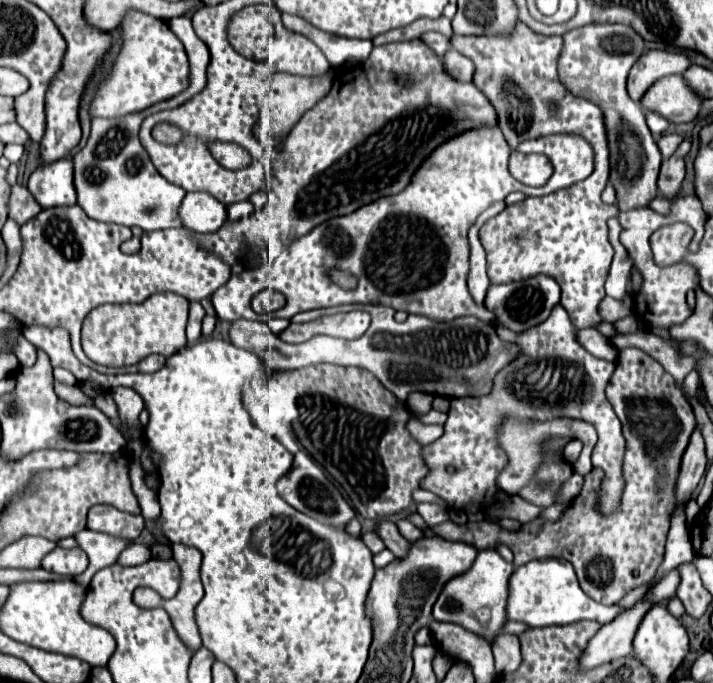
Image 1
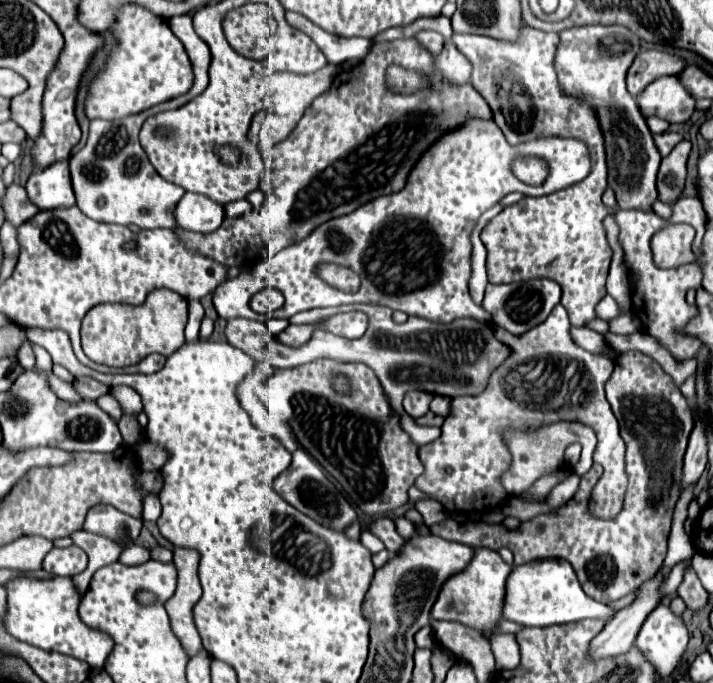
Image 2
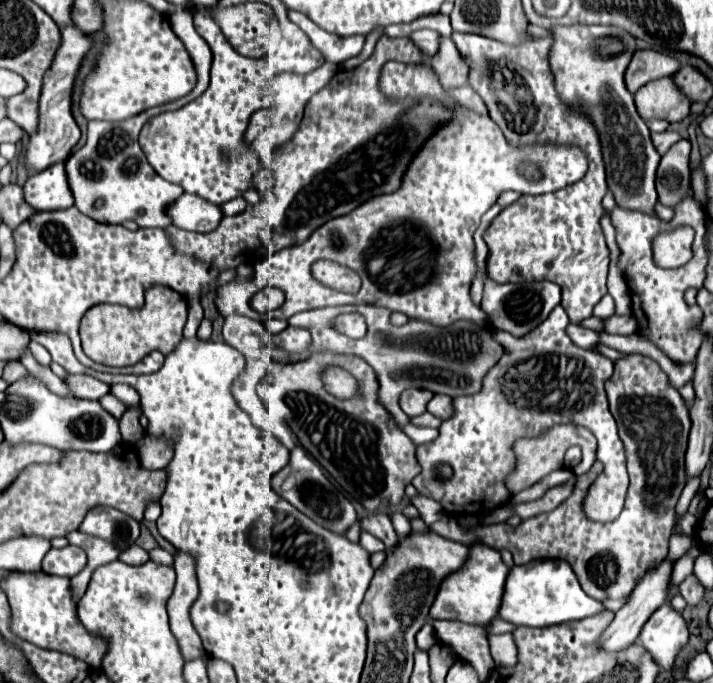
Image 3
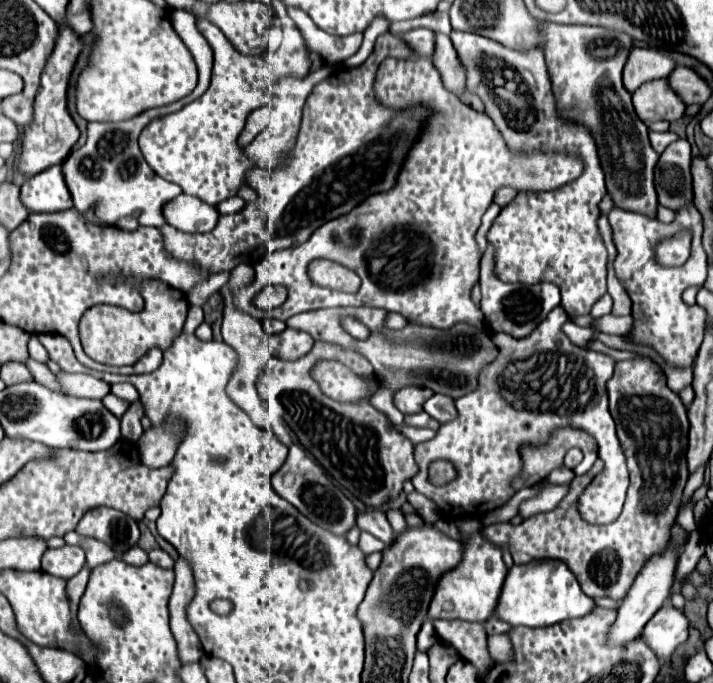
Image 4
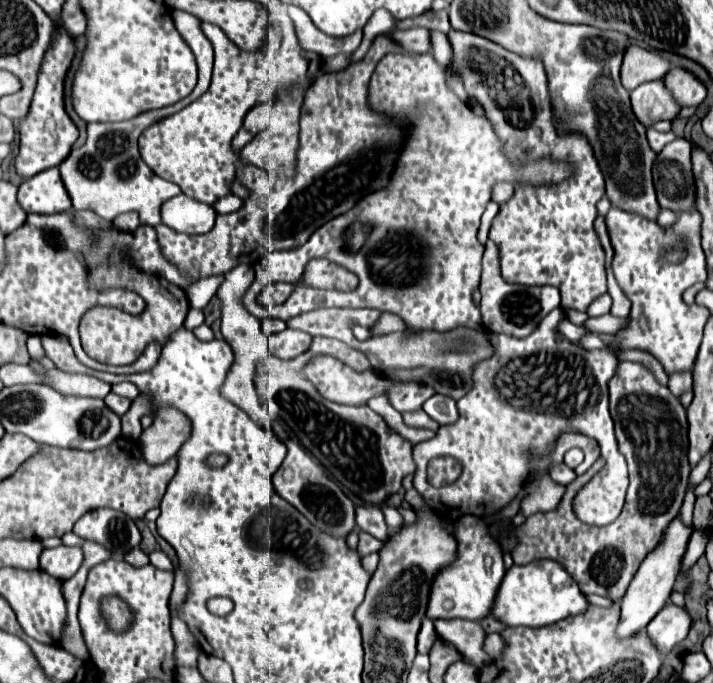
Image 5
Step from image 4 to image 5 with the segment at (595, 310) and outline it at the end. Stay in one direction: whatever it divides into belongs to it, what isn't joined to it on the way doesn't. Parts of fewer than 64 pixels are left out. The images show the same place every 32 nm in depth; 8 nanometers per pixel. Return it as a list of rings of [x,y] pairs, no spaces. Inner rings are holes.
[[[608,294],[600,296],[598,300],[592,302],[592,308],[588,308],[588,316],[602,316],[602,314],[608,314],[610,312],[610,306],[612,306],[612,298]]]

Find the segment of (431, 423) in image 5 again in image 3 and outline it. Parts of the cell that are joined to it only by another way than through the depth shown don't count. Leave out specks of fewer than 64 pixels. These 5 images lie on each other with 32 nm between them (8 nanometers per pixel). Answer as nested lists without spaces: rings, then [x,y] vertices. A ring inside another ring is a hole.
[[[424,412],[424,414],[416,416],[416,418],[412,418],[412,422],[416,426],[432,426],[432,428],[440,428],[440,424],[442,424],[442,420],[436,418],[436,416],[432,416],[430,412]]]

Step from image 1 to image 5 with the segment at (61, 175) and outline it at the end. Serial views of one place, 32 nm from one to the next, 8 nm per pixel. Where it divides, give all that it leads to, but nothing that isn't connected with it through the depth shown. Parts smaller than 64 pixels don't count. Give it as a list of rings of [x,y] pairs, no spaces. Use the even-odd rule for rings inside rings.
[[[56,166],[24,180],[18,190],[18,202],[26,212],[36,214],[72,210],[72,200],[68,196],[68,190],[64,190],[64,182]]]

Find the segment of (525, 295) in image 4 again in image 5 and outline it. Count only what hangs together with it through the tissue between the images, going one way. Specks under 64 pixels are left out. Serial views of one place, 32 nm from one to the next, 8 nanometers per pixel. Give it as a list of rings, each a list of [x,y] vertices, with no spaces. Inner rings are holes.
[[[488,240],[482,258],[482,274],[479,286],[481,293],[480,312],[484,326],[490,332],[508,334],[514,338],[526,338],[536,330],[542,318],[560,306],[560,292],[554,286],[518,286],[502,280],[497,246]]]

